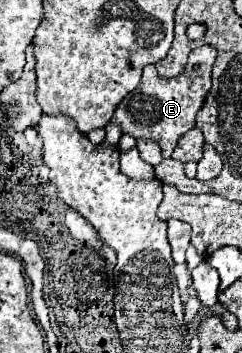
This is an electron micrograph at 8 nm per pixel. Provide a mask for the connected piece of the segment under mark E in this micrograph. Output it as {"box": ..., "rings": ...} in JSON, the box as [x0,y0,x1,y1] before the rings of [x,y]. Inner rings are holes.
{"box":[110,47,216,167],"rings":[[[198,47],[190,53],[184,71],[172,79],[160,77],[154,65],[146,65],[140,85],[118,105],[114,119],[110,123],[120,125],[124,133],[130,133],[134,139],[138,139],[136,149],[140,151],[140,157],[146,163],[156,167],[162,161],[162,157],[168,159],[180,137],[194,127],[194,117],[202,107],[206,93],[210,91],[210,73],[214,59],[216,59],[214,47]],[[160,149],[162,149],[162,157],[160,157]]]}

